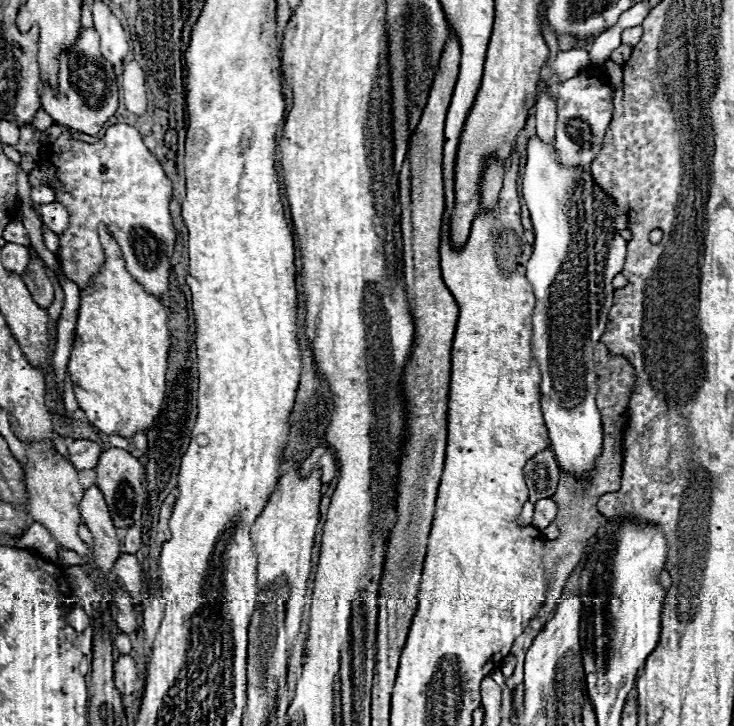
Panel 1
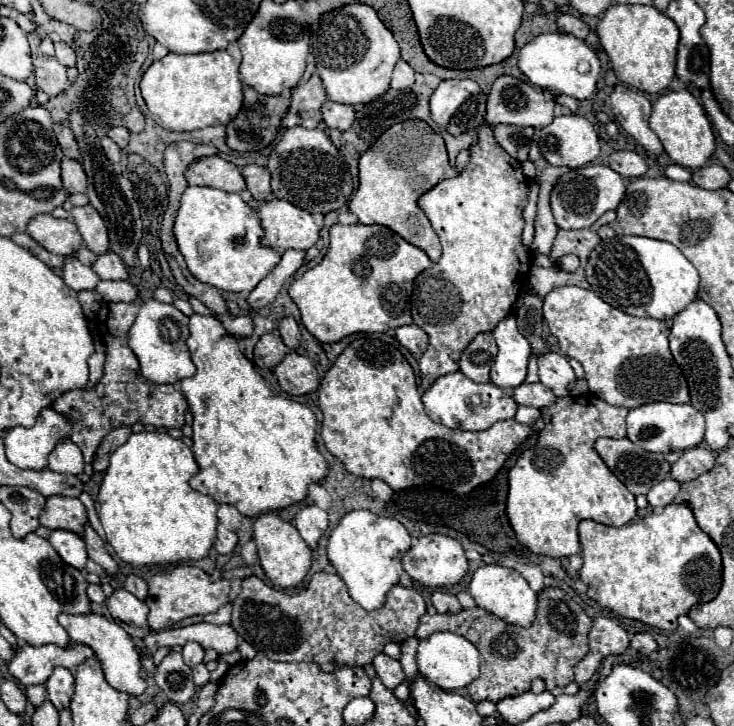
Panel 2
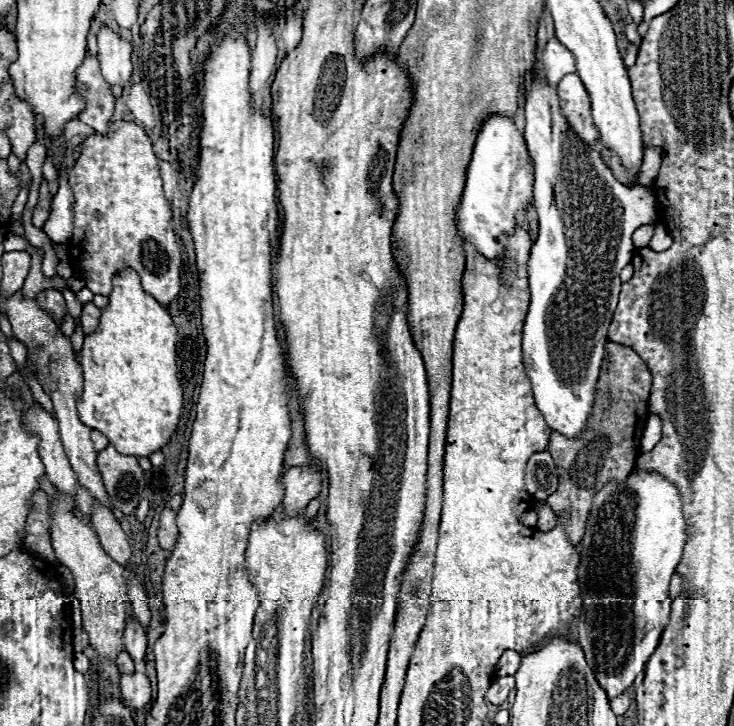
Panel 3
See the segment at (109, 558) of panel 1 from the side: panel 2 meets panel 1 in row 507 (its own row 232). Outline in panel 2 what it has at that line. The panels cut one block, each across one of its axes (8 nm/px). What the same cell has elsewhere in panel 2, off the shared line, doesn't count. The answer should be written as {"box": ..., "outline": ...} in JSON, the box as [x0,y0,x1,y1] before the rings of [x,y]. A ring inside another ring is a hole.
{"box":[70,204,108,256],"outline":[[[90,204],[72,208],[70,214],[72,214],[74,224],[78,226],[78,232],[82,234],[84,246],[92,250],[96,256],[104,254],[108,250],[108,232],[100,214]]]}

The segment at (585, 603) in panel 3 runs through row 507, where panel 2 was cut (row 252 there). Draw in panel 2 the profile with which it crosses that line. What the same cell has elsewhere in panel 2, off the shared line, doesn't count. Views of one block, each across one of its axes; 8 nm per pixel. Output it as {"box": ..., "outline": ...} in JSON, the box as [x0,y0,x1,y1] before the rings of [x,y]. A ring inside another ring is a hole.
{"box":[586,236,700,322],"outline":[[[616,236],[602,240],[590,254],[586,280],[610,306],[632,316],[664,322],[670,322],[680,310],[696,300],[700,284],[696,268],[674,244],[642,236]]]}

